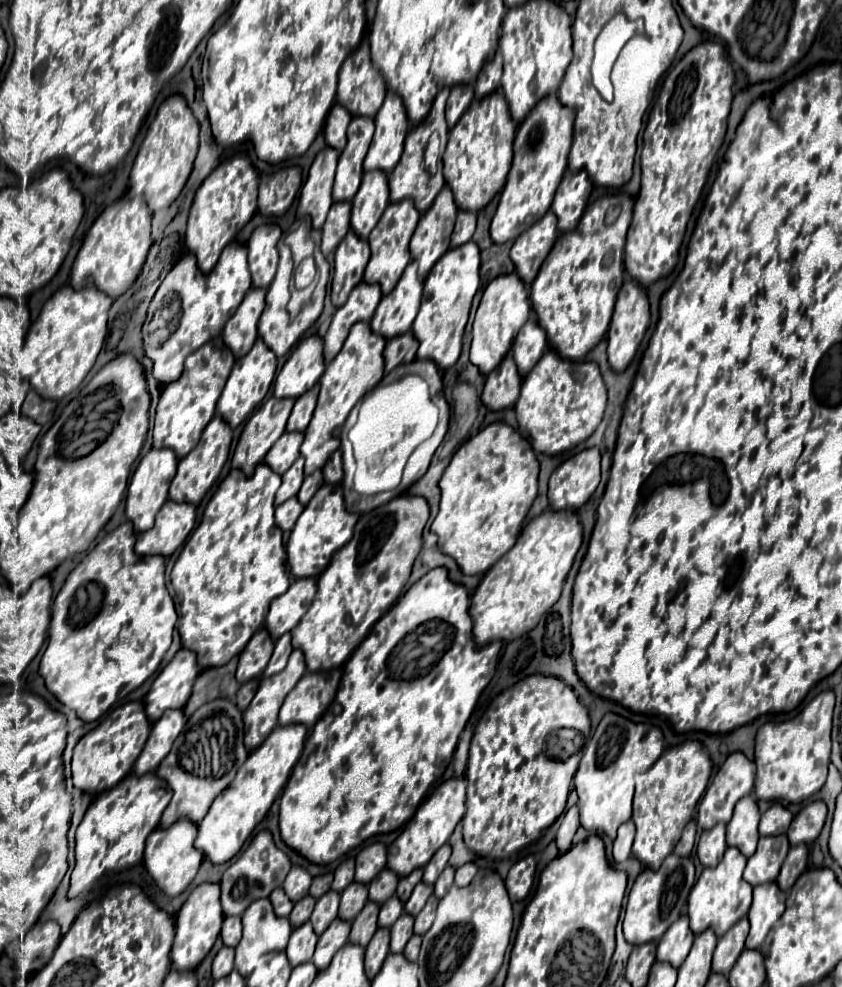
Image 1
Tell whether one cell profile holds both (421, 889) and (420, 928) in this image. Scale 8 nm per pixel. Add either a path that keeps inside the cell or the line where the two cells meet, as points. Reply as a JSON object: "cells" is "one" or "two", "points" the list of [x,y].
{"cells":"two","points":[[414,918],[423,910],[423,907],[425,907],[427,901],[431,898],[431,895],[434,894]]}

